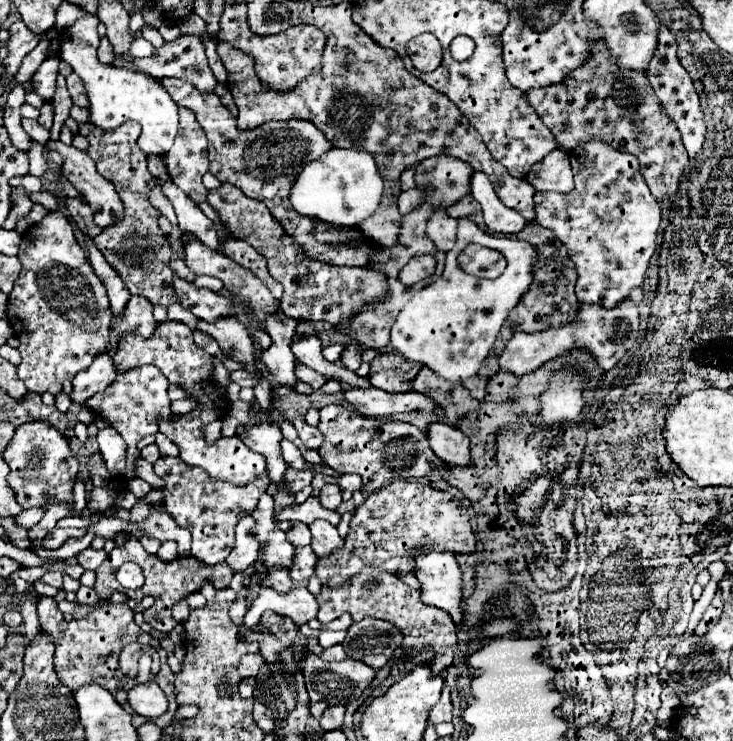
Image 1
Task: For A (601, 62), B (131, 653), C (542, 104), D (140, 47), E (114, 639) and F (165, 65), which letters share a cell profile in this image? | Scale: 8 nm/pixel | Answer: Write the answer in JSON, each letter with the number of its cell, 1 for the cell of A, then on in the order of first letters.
{"A":1,"B":2,"C":1,"D":3,"E":4,"F":5}

